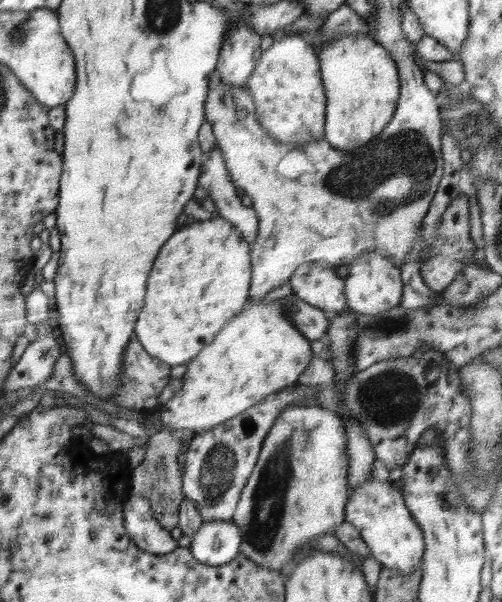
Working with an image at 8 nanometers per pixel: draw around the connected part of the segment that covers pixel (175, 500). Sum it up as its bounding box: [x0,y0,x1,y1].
[130,432,185,532]

